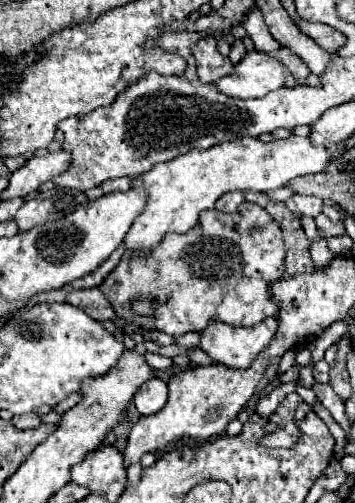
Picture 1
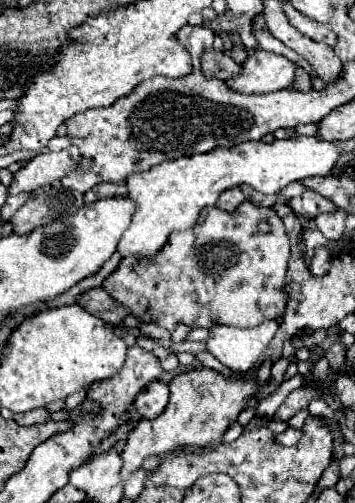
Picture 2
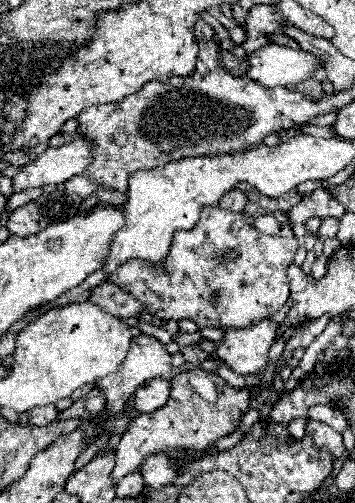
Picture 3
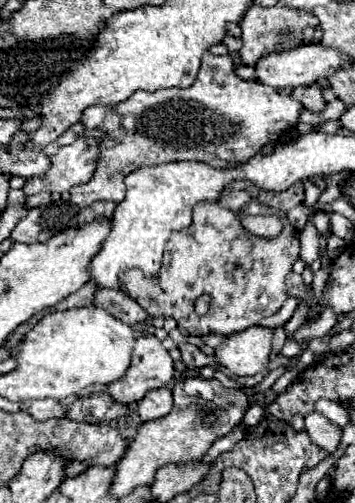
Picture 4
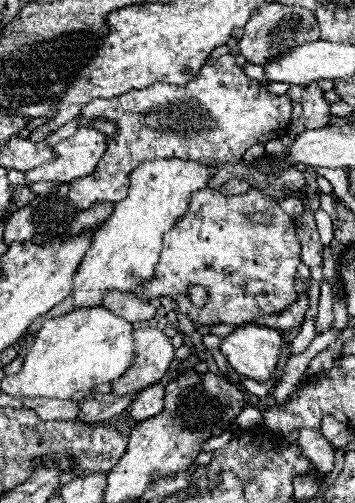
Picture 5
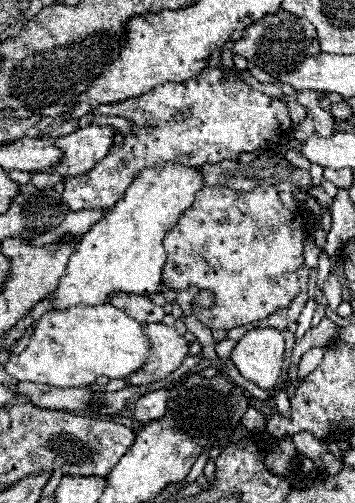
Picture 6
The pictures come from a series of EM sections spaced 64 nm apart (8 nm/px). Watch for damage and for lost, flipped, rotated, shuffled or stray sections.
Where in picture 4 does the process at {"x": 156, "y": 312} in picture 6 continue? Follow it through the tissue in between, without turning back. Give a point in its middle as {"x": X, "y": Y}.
{"x": 120, "y": 305}

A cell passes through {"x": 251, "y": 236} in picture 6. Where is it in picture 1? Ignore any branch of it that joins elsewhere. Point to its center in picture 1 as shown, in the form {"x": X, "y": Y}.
{"x": 222, "y": 273}

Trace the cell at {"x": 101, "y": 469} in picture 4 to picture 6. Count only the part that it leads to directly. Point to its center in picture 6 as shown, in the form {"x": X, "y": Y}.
{"x": 76, "y": 498}

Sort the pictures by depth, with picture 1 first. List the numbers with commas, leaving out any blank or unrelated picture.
1, 2, 3, 4, 5, 6

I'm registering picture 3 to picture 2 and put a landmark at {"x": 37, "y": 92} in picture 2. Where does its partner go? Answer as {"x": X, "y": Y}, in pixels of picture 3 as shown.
{"x": 34, "y": 89}

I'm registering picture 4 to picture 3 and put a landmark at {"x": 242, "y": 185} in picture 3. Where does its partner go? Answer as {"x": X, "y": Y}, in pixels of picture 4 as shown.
{"x": 241, "y": 188}

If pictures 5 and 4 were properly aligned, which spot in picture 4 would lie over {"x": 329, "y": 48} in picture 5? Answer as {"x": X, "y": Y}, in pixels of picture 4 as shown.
{"x": 330, "y": 50}

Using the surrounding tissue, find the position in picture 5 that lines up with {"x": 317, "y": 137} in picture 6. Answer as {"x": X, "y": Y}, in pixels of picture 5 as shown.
{"x": 313, "y": 132}

